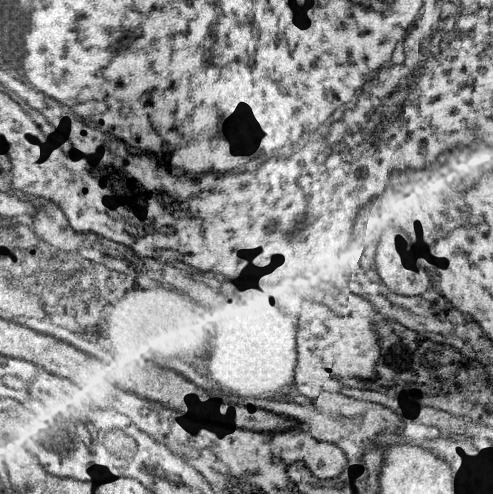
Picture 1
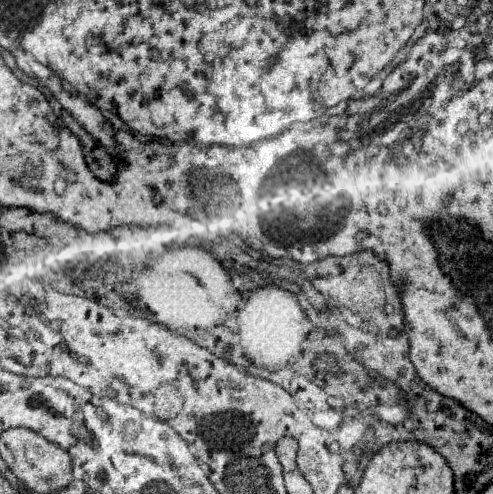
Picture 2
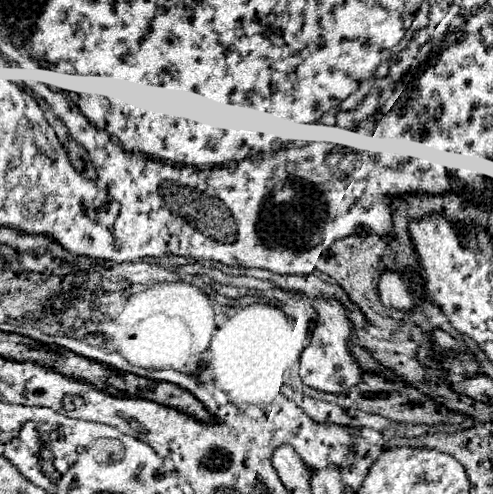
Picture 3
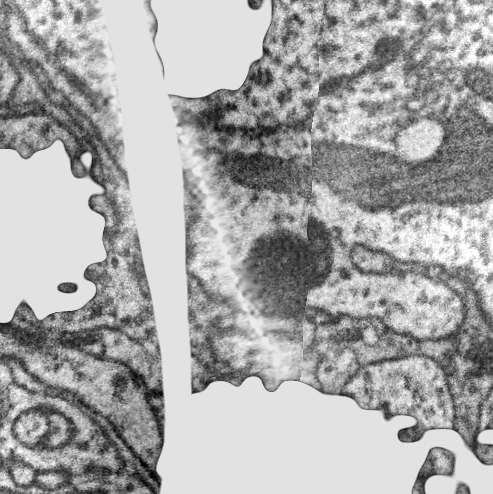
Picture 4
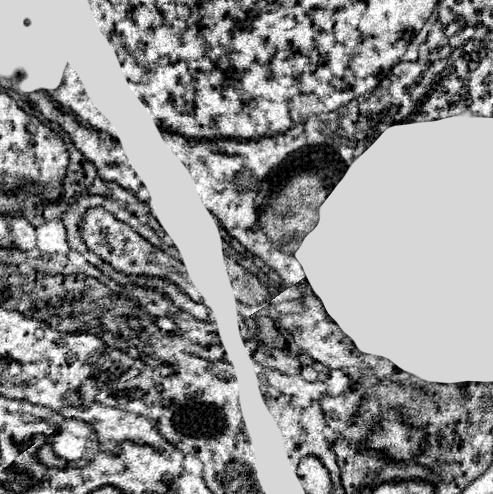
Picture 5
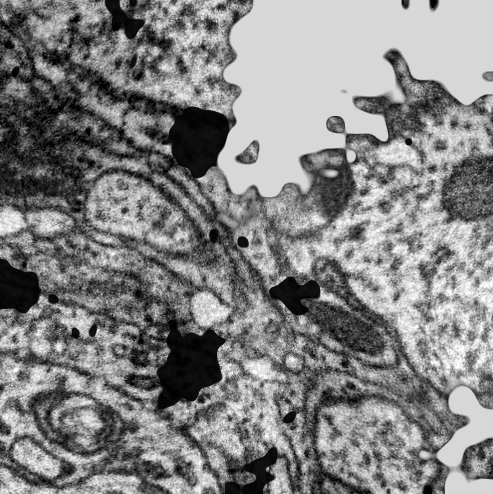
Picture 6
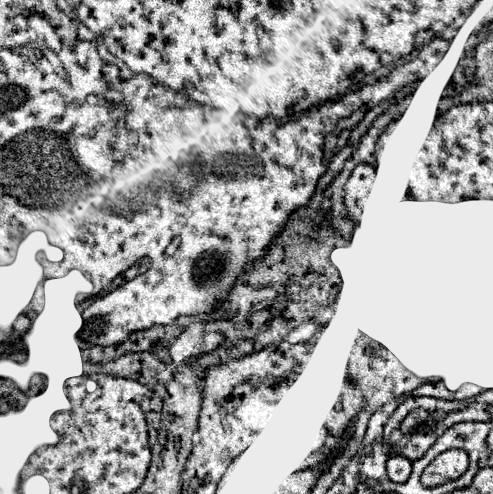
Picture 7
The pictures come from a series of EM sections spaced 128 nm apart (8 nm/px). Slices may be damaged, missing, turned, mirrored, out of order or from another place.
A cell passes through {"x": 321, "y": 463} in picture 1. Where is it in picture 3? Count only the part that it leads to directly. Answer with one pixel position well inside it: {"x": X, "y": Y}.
{"x": 297, "y": 482}

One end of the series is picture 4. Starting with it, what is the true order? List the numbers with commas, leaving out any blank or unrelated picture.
4, 7, 6, 5, 2, 3, 1

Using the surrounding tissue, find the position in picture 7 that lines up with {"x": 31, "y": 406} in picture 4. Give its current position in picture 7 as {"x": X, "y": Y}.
{"x": 428, "y": 400}

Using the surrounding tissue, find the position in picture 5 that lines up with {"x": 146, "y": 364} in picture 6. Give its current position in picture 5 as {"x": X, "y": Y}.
{"x": 98, "y": 383}

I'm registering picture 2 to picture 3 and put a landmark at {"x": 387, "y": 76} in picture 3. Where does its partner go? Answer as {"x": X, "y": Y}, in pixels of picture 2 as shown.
{"x": 381, "y": 83}

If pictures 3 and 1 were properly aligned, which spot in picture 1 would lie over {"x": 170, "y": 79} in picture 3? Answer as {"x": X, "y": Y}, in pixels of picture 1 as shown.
{"x": 173, "y": 94}

